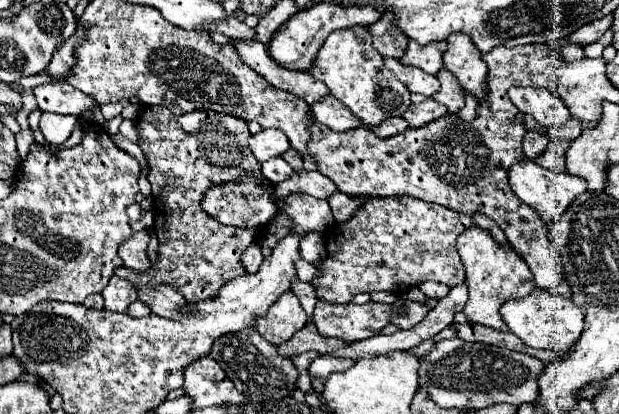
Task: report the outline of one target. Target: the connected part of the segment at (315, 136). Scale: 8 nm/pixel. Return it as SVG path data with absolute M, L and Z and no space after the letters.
M522 45L522 47L494 47L492 51L482 55L486 65L488 65L488 99L486 103L482 103L480 107L480 115L470 121L464 123L460 121L456 115L446 113L444 117L440 117L438 121L432 121L420 129L406 129L400 135L394 135L390 139L378 139L376 135L372 135L370 131L358 129L358 131L346 131L346 133L338 133L338 131L330 131L326 125L318 123L314 119L314 115L310 113L310 143L308 143L308 151L318 167L318 171L326 177L330 177L336 187L346 193L346 195L358 195L358 197L402 197L402 195L410 195L422 201L430 201L448 209L454 209L458 213L484 213L488 217L492 217L502 231L506 233L506 239L512 247L516 247L516 251L522 255L522 259L528 263L532 275L534 275L534 283L540 289L552 289L556 287L562 279L564 279L564 267L558 259L558 251L554 251L554 245L550 245L548 241L548 233L546 233L546 225L538 219L538 213L522 203L514 191L508 185L508 169L518 163L520 159L524 159L522 153L522 135L526 133L524 125L522 125L522 113L512 105L512 101L508 99L508 89L510 87L536 87L545 88L552 91L552 65L558 65L562 61L560 53L554 51L548 45Z

